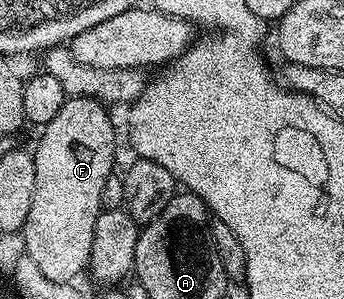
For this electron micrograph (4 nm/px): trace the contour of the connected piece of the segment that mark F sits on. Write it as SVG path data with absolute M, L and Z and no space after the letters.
M84 95L69 97L61 105L53 121L42 124L39 144L33 147L35 156L35 180L33 181L33 205L29 205L29 219L21 232L26 258L37 264L37 269L49 277L49 281L71 283L82 271L88 270L91 250L95 240L95 226L99 212L104 210L105 181L115 167L115 123L106 106L97 99Z

